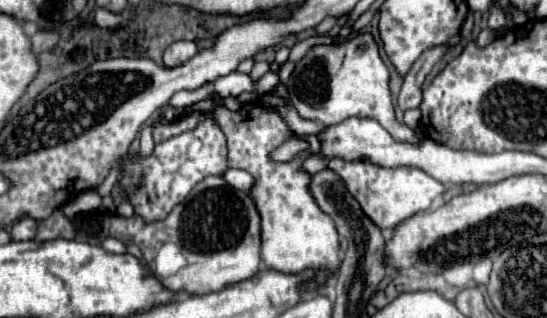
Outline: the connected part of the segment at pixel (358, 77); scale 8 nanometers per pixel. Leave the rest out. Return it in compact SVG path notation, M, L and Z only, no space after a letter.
M361 33L355 35L353 39L345 43L331 43L331 45L313 45L303 59L295 65L289 81L287 81L287 91L293 107L297 113L305 119L321 121L323 125L337 125L349 117L367 117L379 121L397 141L419 141L421 135L415 135L407 125L397 123L395 113L393 113L393 103L391 103L391 89L389 89L389 69L383 63L379 55L379 45L371 33Z

